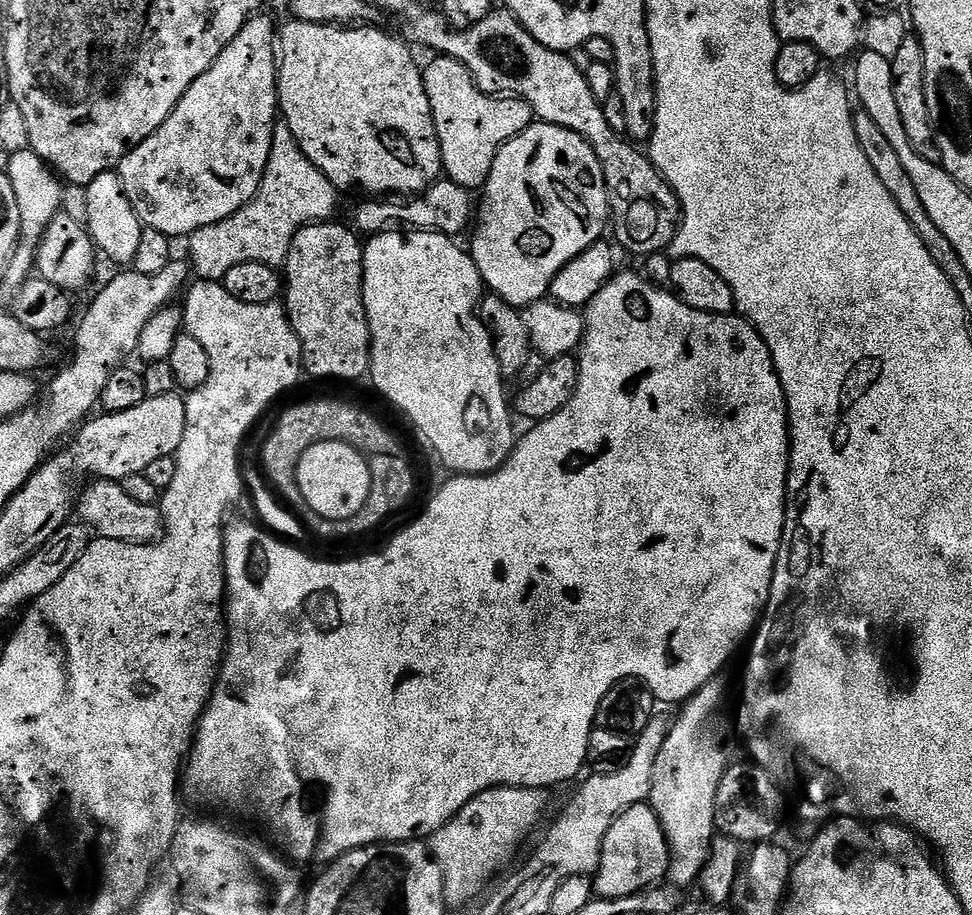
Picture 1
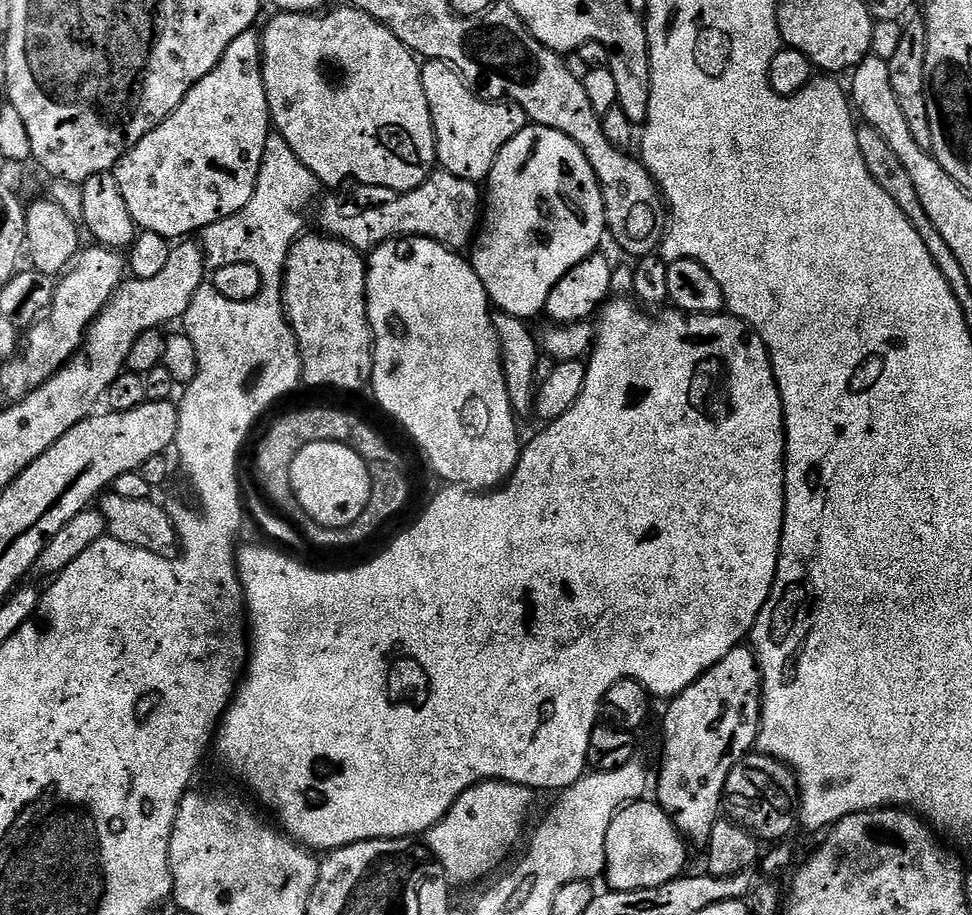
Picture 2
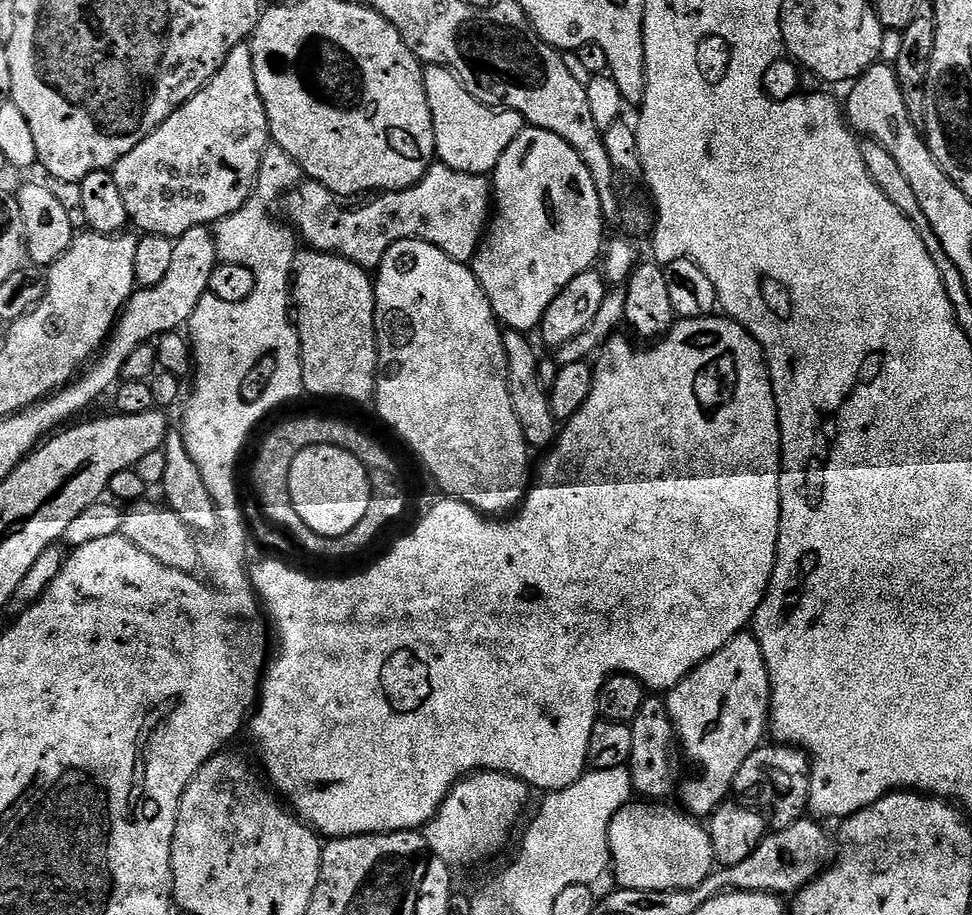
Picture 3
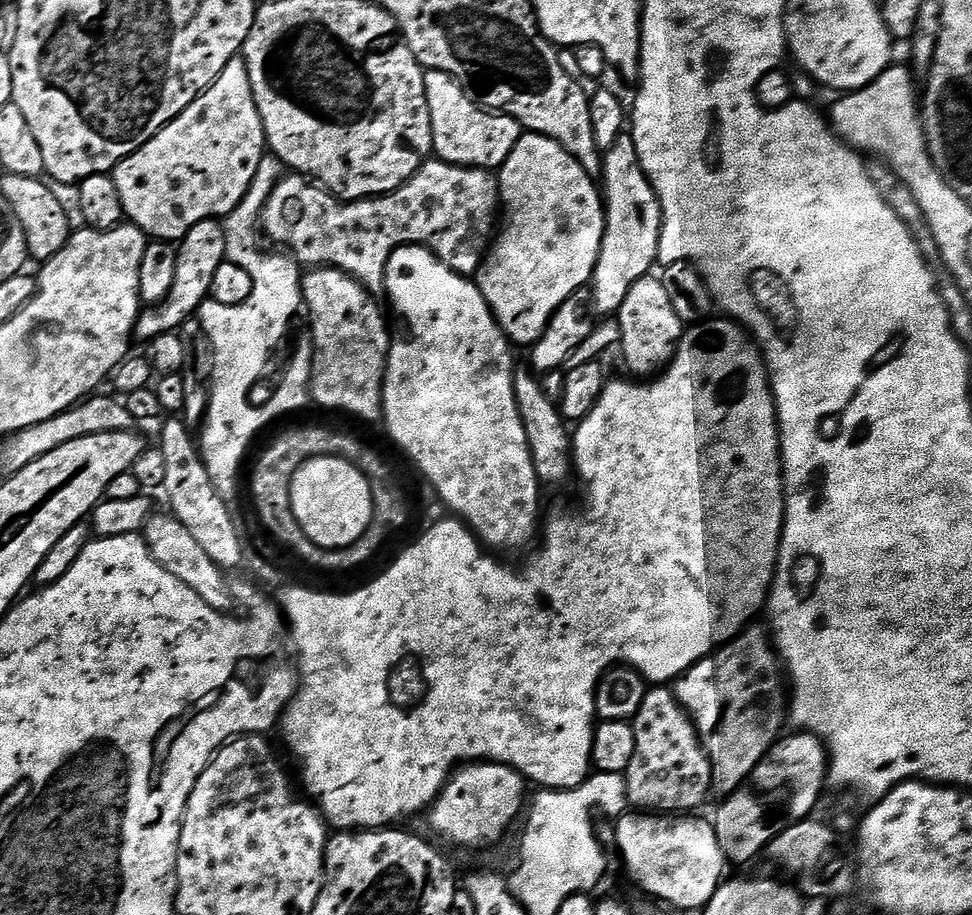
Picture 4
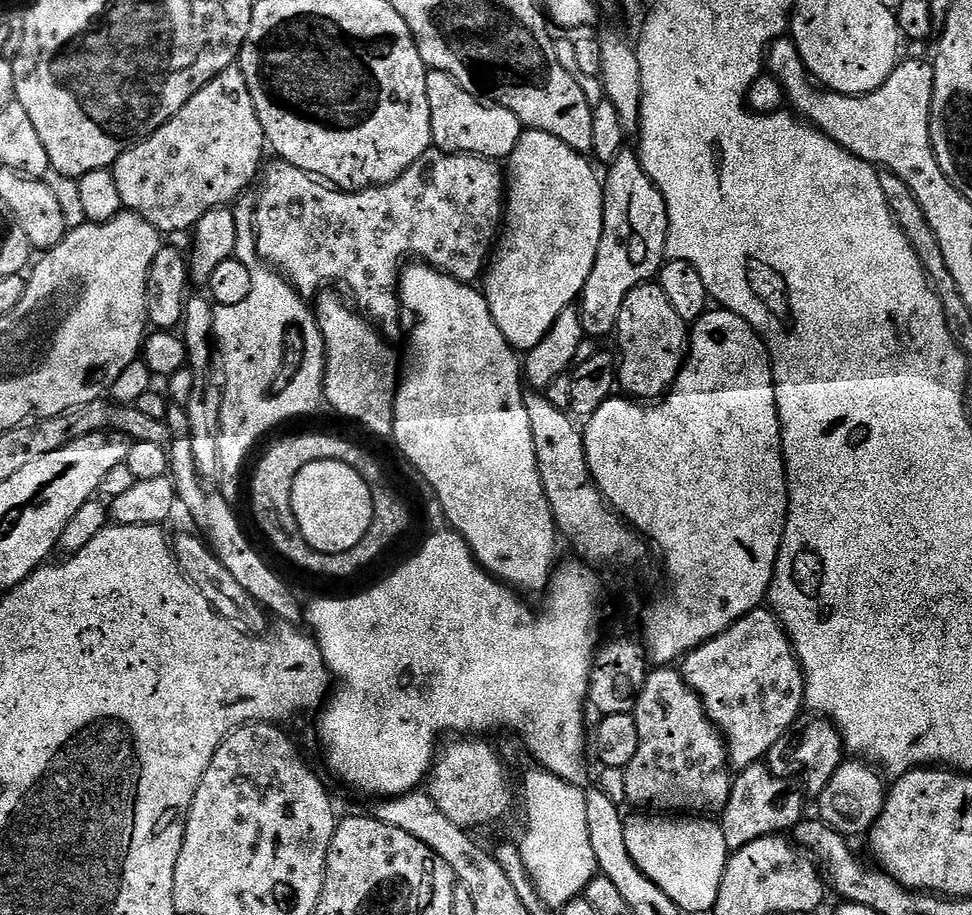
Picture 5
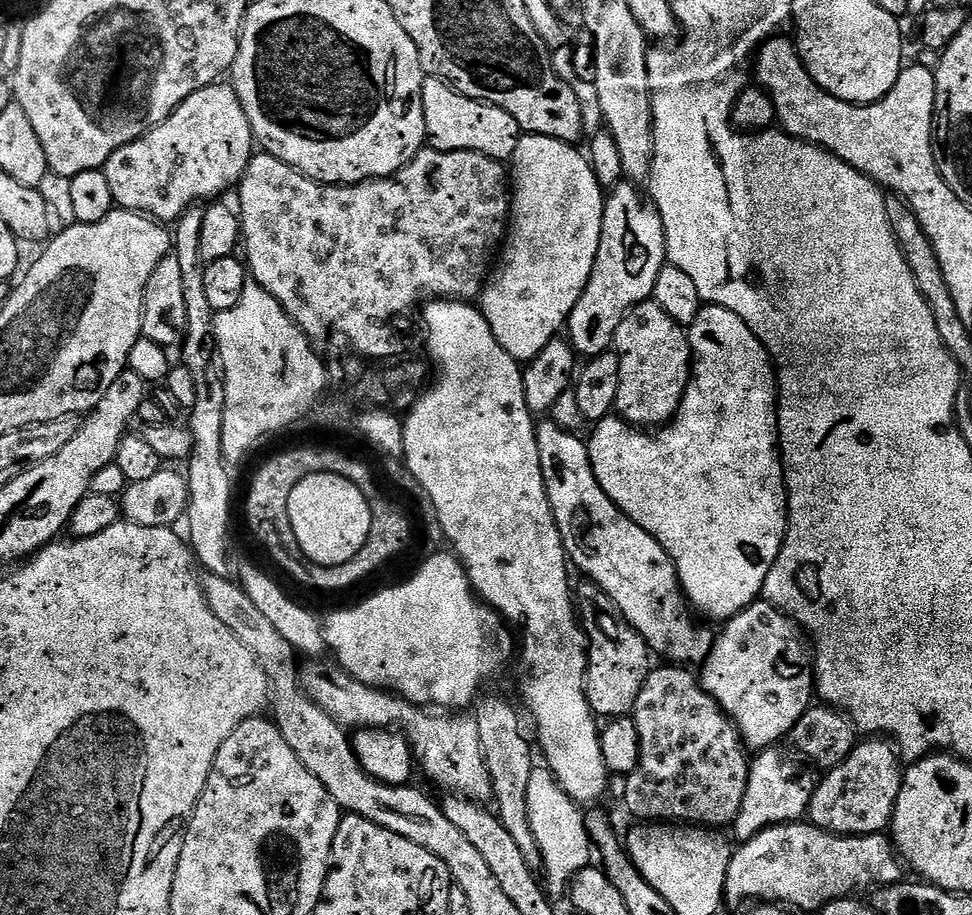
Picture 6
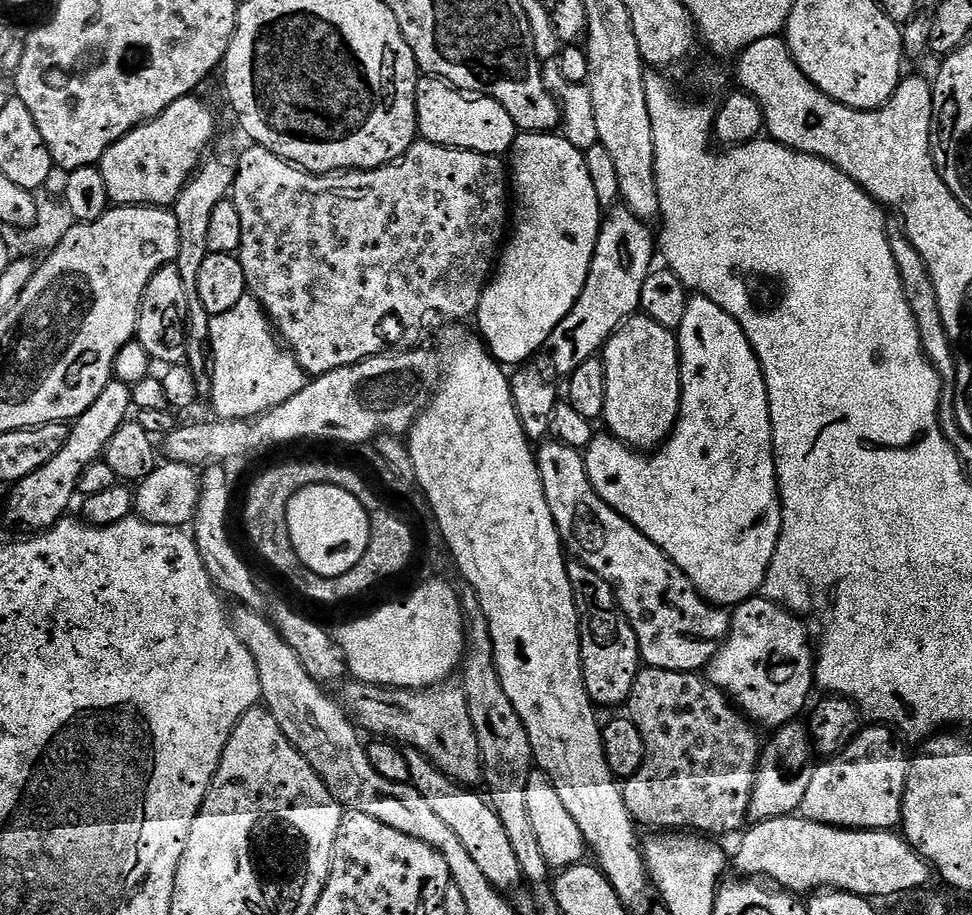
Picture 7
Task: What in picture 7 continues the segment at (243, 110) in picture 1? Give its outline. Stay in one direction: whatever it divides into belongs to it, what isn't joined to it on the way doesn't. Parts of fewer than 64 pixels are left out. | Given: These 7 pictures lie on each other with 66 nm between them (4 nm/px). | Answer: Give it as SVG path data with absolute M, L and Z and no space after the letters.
M195 95L183 96L159 116L126 133L105 150L98 167L106 182L108 199L113 205L175 205L180 191L198 167L200 151L211 142L216 132L215 114L196 99Z

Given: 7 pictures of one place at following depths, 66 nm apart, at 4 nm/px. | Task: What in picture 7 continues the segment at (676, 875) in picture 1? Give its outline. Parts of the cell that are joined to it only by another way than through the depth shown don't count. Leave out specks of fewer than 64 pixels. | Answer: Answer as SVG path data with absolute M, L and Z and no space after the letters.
M753 598L737 604L730 616L728 637L706 669L706 676L711 684L723 689L730 697L731 703L749 721L757 725L765 724L769 730L793 723L797 719L796 715L804 707L809 707L808 695L811 694L812 688L814 689L817 653L814 651L814 640L812 644L811 638L808 637L808 628L803 623L807 624L797 613L789 612L787 608L767 598Z

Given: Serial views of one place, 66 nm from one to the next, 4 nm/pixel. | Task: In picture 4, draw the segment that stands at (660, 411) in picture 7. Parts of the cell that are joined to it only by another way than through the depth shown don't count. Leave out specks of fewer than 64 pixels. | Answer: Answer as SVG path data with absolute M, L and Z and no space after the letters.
M649 274L634 282L616 313L616 319L620 334L618 346L633 377L650 378L667 367L667 363L676 355L676 348L684 333L684 321L675 313L661 277Z

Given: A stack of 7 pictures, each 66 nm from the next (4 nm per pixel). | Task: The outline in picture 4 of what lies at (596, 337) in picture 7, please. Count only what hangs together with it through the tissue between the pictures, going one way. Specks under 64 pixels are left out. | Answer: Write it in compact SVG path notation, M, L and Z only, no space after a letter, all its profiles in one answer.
M621 134L602 156L602 199L604 201L604 237L590 281L591 307L601 317L616 314L634 282L657 267L660 227L664 215L656 192L642 170L638 150L631 135Z

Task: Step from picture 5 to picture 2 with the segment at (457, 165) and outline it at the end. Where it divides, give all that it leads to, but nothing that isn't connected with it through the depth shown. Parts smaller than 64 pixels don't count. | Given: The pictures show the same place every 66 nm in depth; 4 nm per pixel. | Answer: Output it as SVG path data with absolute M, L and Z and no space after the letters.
M443 170L433 171L422 186L409 192L393 195L385 204L376 204L373 208L364 208L353 216L344 216L336 200L321 203L320 224L327 235L336 240L345 240L352 248L362 254L371 253L372 249L393 238L425 236L445 244L453 250L464 250L473 243L482 220L482 192L477 181L458 178Z

